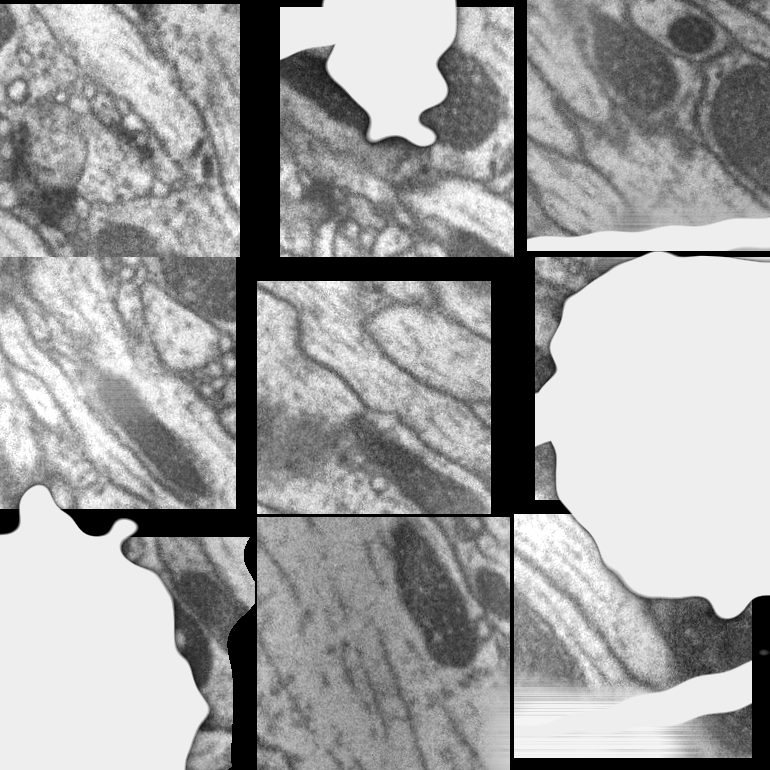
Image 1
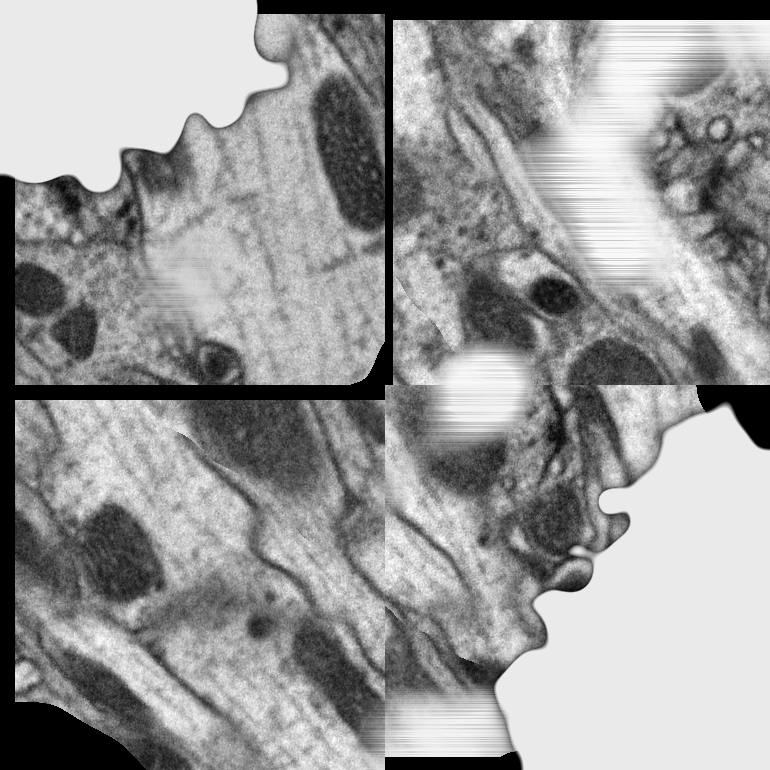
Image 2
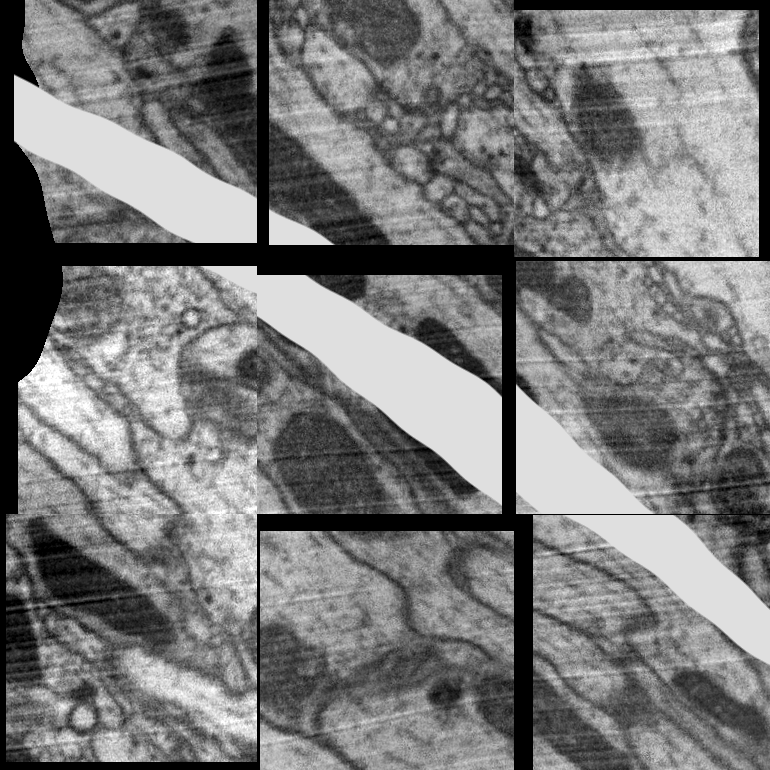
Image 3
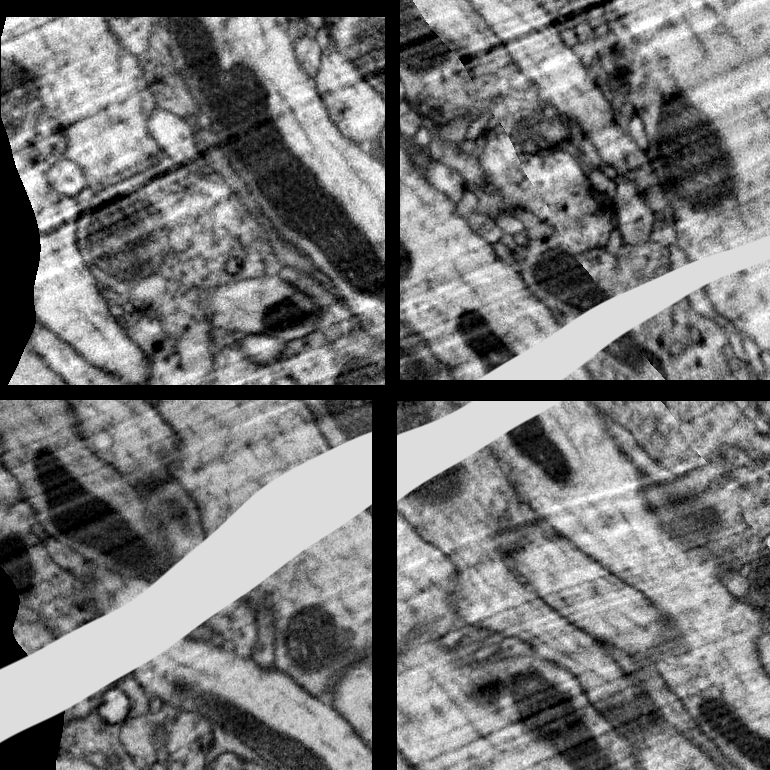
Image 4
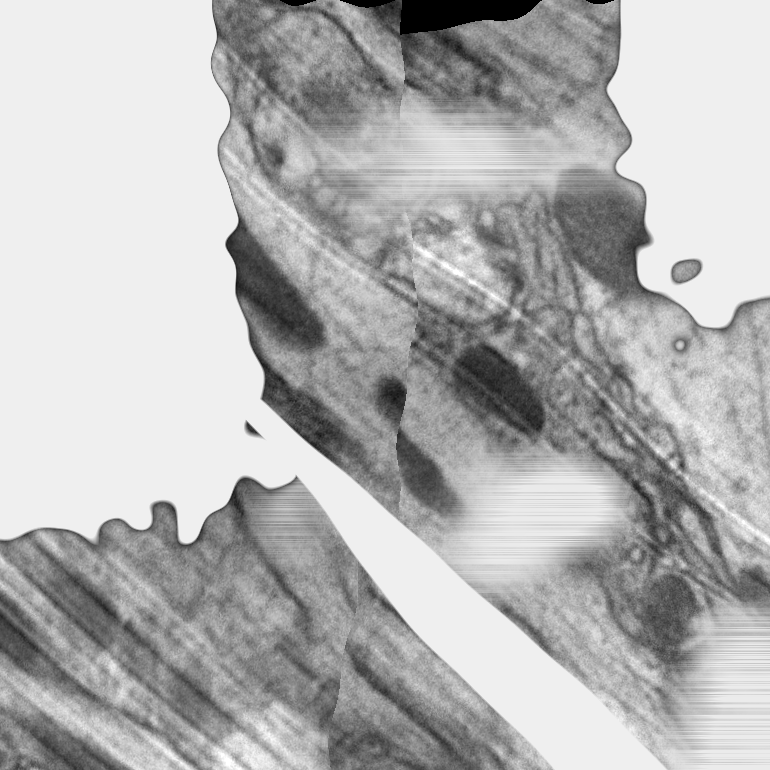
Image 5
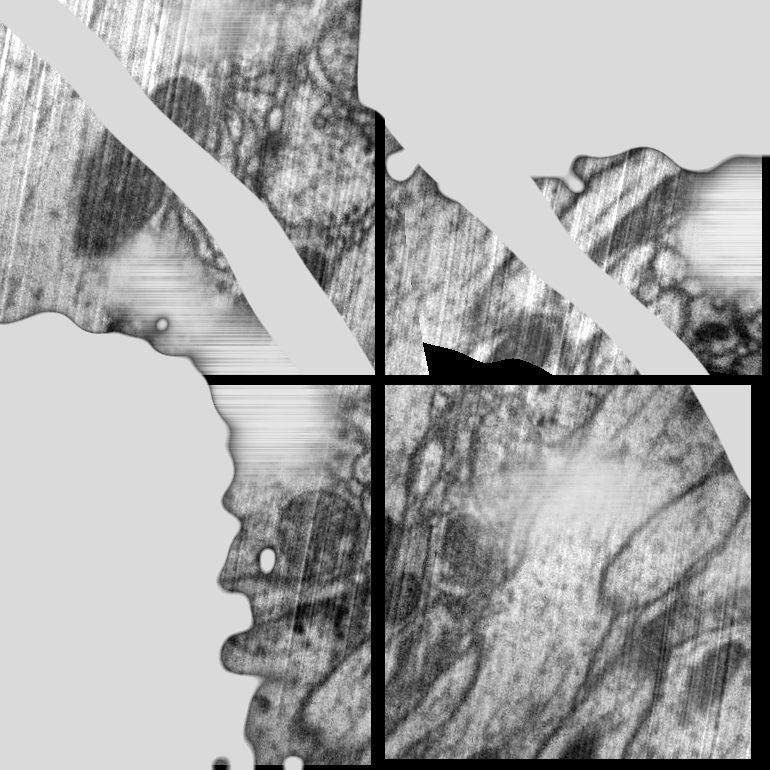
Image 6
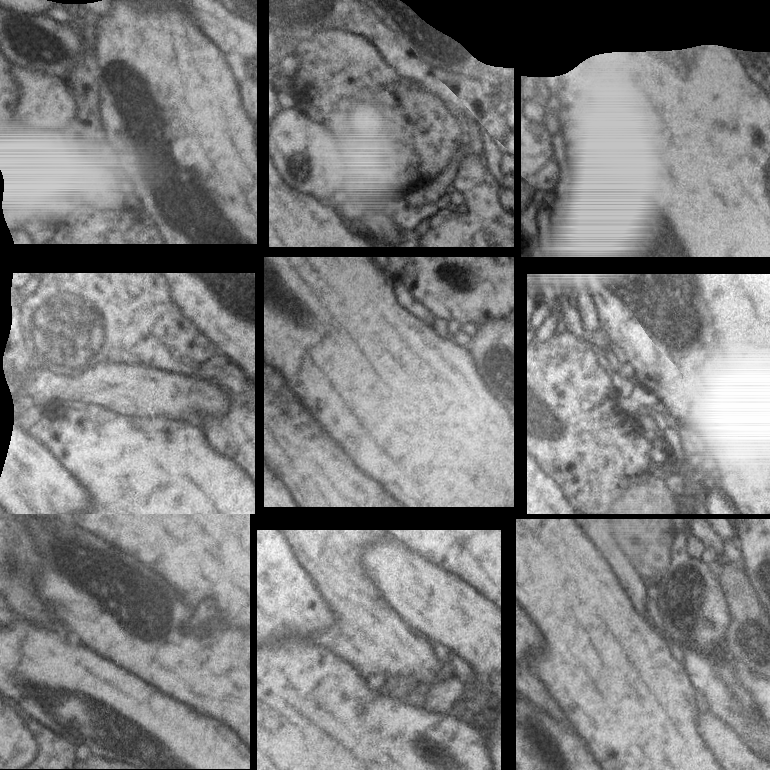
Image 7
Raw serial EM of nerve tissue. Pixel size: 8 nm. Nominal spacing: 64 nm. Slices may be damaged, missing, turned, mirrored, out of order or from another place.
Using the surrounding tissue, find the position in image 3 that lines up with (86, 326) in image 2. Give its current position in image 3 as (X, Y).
(581, 293)

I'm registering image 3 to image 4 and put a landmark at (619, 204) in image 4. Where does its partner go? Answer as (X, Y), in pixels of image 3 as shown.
(540, 170)

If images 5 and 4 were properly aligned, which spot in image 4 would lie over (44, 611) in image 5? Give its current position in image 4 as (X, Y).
(136, 509)

